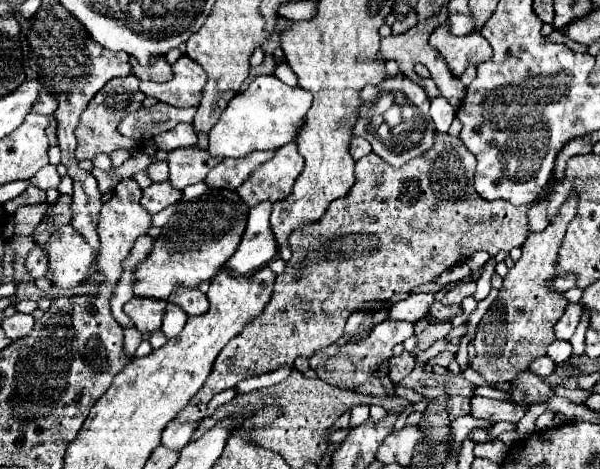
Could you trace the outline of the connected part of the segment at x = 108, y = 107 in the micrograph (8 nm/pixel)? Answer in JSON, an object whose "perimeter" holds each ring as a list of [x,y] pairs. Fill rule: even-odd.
{"perimeter":[[[133,75],[127,77],[115,77],[111,79],[87,105],[87,109],[81,113],[81,121],[75,129],[75,137],[77,137],[77,161],[93,161],[99,153],[111,155],[113,151],[127,151],[133,153],[133,149],[137,149],[141,143],[133,141],[121,133],[117,133],[117,125],[121,123],[123,117],[127,117],[127,113],[141,109],[145,95],[139,91],[139,79]]]}

